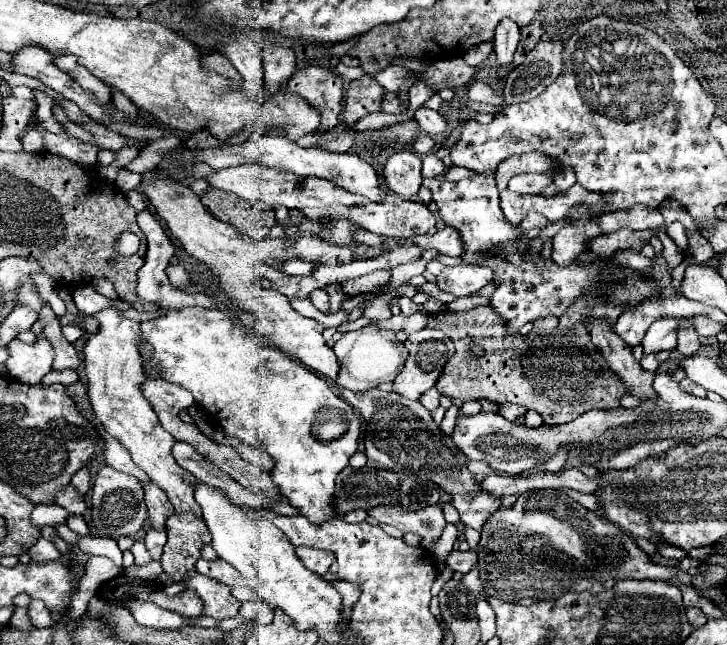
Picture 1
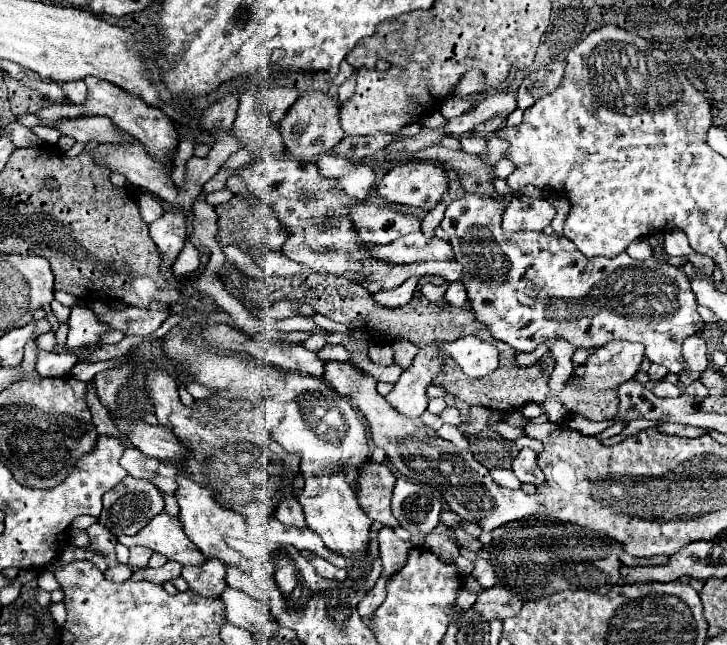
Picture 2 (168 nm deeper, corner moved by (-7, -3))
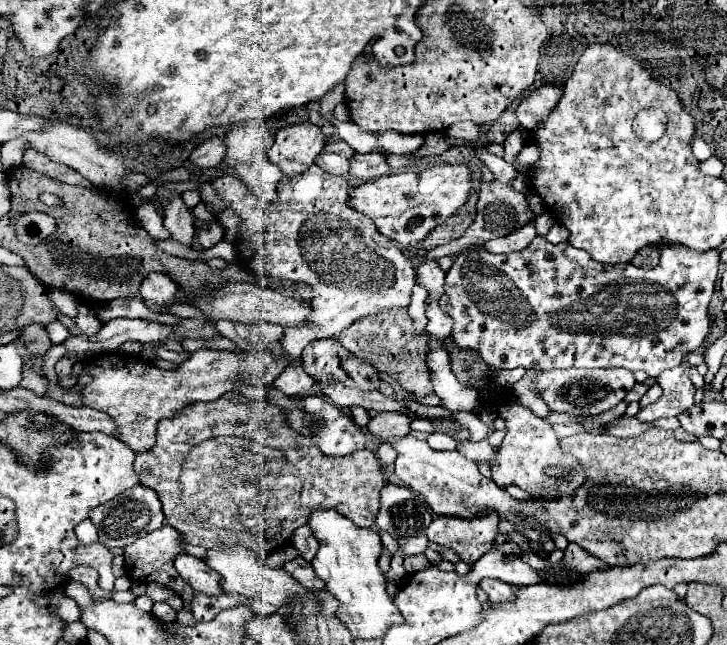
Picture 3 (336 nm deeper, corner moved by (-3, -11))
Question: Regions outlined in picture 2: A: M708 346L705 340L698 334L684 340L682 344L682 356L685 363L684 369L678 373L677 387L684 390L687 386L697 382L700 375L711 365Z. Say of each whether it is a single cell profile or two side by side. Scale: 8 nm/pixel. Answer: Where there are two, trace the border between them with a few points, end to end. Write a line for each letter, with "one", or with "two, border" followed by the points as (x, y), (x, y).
A: one

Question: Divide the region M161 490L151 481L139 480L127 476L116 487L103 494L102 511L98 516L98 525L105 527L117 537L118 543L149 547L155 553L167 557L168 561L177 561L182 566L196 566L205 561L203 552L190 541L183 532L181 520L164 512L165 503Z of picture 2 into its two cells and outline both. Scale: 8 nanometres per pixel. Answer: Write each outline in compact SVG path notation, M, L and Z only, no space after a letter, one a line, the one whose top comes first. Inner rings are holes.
M127 476L116 487L103 494L102 511L98 516L98 525L105 527L115 537L121 535L134 536L143 530L159 512L164 512L165 503L161 490L151 481L139 480L136 477Z
M159 512L138 535L121 535L117 540L128 548L131 545L149 547L168 561L177 561L182 566L196 566L205 561L203 552L183 532L181 520L166 512Z

